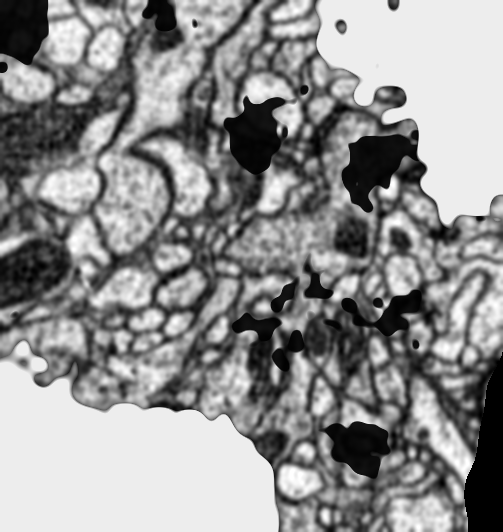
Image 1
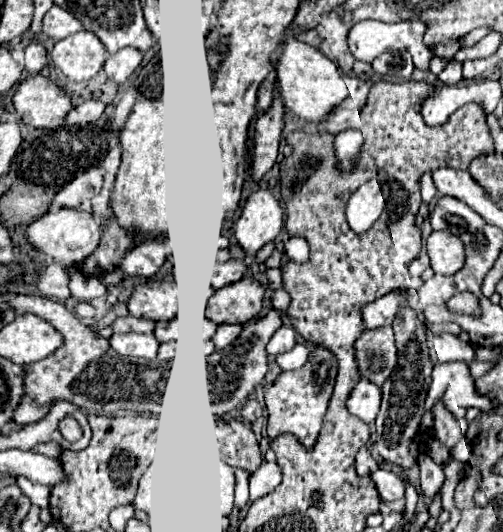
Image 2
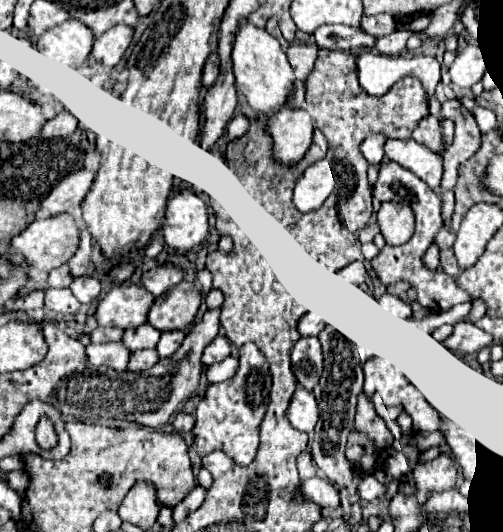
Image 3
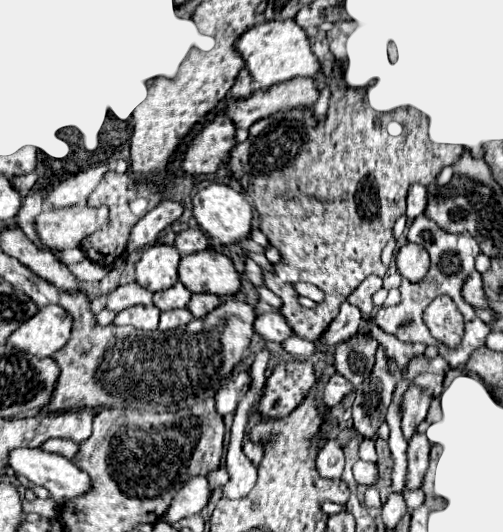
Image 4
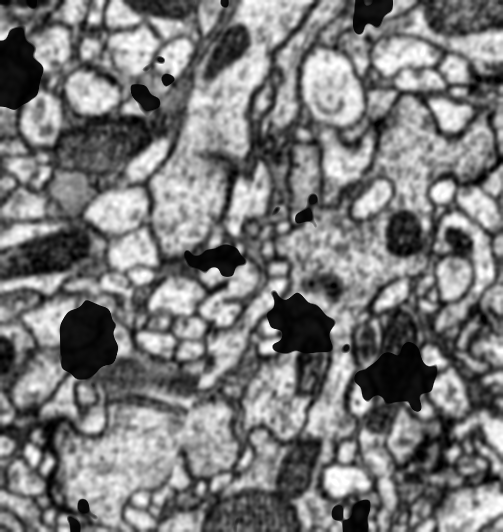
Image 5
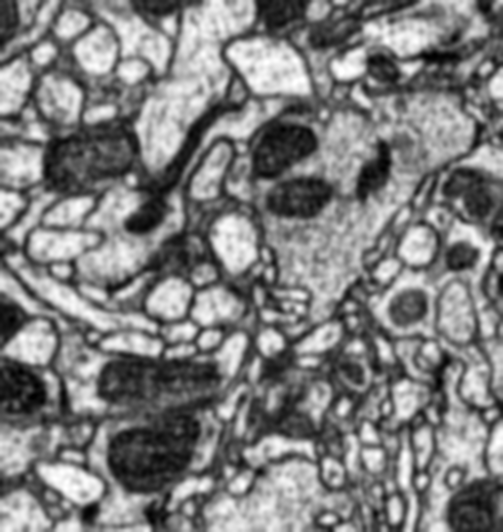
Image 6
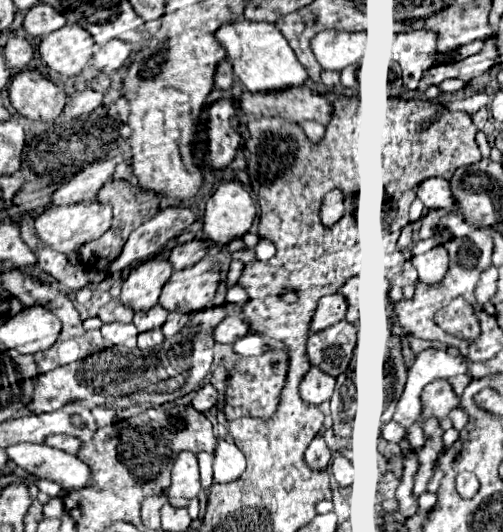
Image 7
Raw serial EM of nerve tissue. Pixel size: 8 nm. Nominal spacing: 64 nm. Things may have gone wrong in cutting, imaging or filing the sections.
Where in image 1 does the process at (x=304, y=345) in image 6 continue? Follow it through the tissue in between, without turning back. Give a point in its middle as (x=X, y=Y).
(x=347, y=288)

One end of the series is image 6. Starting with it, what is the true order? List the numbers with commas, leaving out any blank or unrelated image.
6, 4, 7, 2, 3, 5, 1

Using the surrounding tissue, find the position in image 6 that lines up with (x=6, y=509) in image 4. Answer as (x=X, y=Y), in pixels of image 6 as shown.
(x=24, y=516)

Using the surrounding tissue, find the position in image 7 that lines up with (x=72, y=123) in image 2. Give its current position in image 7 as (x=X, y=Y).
(x=72, y=116)

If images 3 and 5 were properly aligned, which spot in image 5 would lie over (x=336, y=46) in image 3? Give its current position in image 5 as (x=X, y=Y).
(x=415, y=91)

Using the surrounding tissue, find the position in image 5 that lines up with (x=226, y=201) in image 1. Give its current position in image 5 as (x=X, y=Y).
(x=283, y=197)

